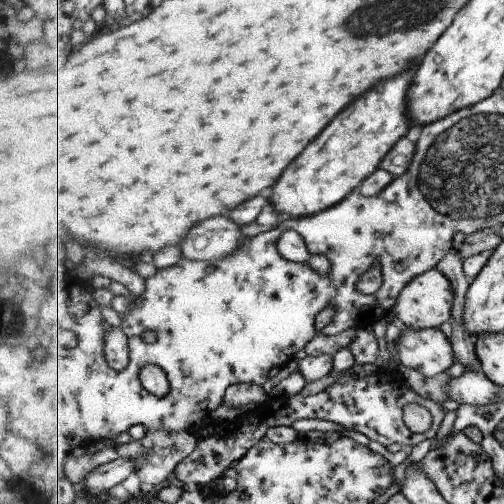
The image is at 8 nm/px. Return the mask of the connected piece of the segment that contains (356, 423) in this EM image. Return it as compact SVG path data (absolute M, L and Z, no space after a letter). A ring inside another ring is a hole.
M382 372L364 378L357 376L340 378L319 394L303 396L303 410L301 412L303 412L301 418L319 418L319 420L332 421L345 429L362 433L369 440L376 441L383 447L391 446L391 444L413 446L424 440L435 438L446 413L439 403L428 399L424 400L416 391L403 386L402 383L389 382L384 378ZM407 404L422 405L431 413L432 424L423 434L415 434L405 426L403 408Z

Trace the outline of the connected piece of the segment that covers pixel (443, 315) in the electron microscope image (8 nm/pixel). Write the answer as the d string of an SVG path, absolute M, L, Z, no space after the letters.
M436 267L414 279L404 289L393 312L409 329L439 329L445 322L452 322L454 301L455 292L454 286L451 285L451 280L444 276Z

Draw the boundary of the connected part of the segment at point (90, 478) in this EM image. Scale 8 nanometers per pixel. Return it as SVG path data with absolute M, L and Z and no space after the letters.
M118 458L108 464L98 466L83 481L77 481L79 489L85 488L87 494L94 496L121 482L137 472L137 462L131 458Z

